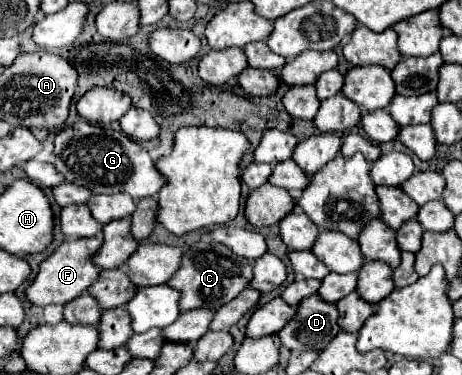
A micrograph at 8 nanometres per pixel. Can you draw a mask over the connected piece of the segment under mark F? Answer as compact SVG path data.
M101 236L61 242L61 246L47 260L41 262L35 282L31 286L27 286L27 290L25 290L27 300L35 306L49 306L49 304L67 304L69 300L81 296L81 292L85 292L91 286L91 282L95 282L95 278L97 278L99 270L91 264L89 256L101 244L103 244Z

